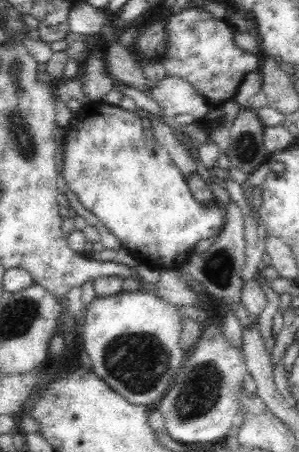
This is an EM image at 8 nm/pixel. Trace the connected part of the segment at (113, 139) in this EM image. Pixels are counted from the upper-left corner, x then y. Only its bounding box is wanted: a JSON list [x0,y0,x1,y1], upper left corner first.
[60,101,224,271]

